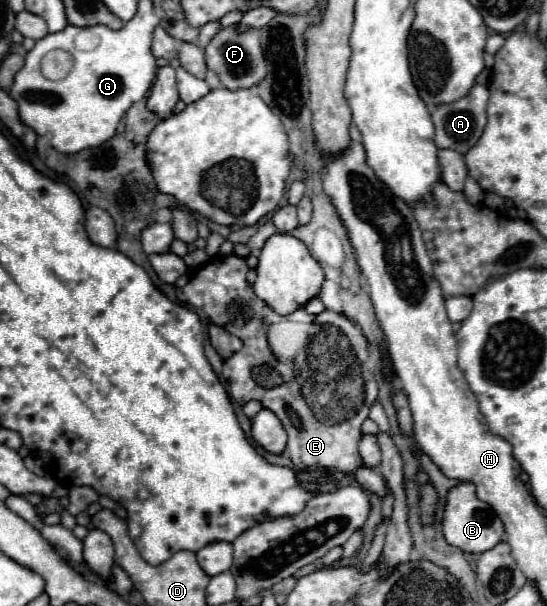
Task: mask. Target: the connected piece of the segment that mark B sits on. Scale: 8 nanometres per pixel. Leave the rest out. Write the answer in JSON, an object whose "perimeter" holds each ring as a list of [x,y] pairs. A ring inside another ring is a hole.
{"perimeter":[[[462,482],[448,492],[442,528],[444,528],[444,536],[446,536],[448,544],[452,544],[468,554],[482,554],[482,552],[494,548],[504,536],[504,526],[500,522],[500,518],[494,514],[494,510],[488,504],[478,500],[476,488],[470,482]]]}

